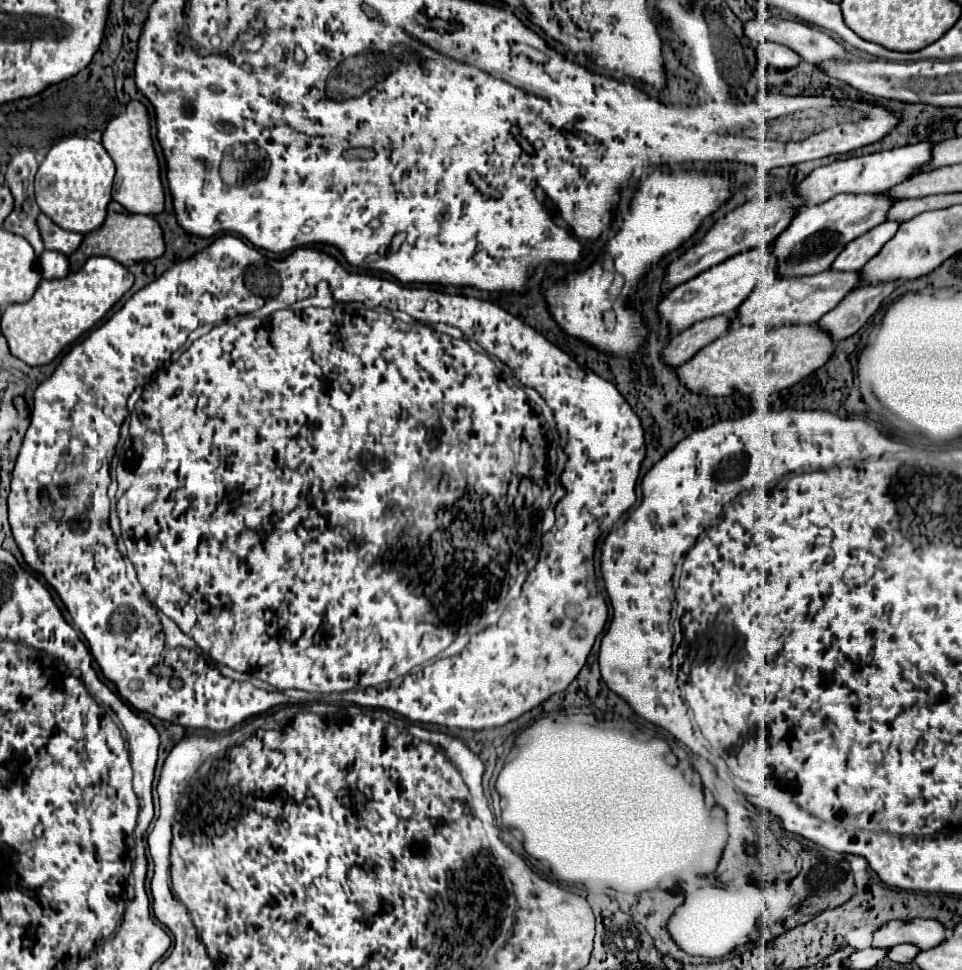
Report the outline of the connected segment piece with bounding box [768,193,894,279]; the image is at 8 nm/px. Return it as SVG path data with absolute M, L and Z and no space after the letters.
M836 195L834 199L820 203L816 207L806 207L792 217L788 229L780 233L780 237L768 249L778 259L778 275L780 279L788 277L802 277L802 275L816 275L826 271L844 245L866 231L874 229L886 219L886 213L894 201L888 197L872 195Z

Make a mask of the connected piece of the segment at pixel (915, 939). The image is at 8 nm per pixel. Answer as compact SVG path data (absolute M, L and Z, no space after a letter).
M912 919L912 921L888 921L888 925L882 925L876 935L872 947L890 949L900 943L916 945L918 949L926 951L936 945L940 945L946 939L946 931L940 921L934 919Z

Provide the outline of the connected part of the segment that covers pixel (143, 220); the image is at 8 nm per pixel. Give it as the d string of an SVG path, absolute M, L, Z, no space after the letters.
M112 201L106 209L106 221L102 223L102 227L92 233L86 233L84 241L74 251L74 257L70 257L70 271L78 271L86 263L86 259L94 255L104 255L112 257L118 263L128 263L142 259L156 259L162 253L164 253L164 239L160 225L150 215L128 213L120 203Z

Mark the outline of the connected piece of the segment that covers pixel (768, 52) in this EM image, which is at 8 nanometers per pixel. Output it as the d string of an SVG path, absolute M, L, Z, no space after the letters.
M760 41L760 45L756 47L756 53L762 61L766 61L768 65L772 65L776 69L792 69L800 63L798 53L794 53L792 49L780 45L780 43L772 43L772 41Z

